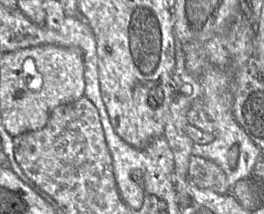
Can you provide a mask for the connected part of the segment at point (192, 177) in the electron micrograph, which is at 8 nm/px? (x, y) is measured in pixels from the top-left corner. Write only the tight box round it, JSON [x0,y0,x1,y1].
[188,155,231,194]

